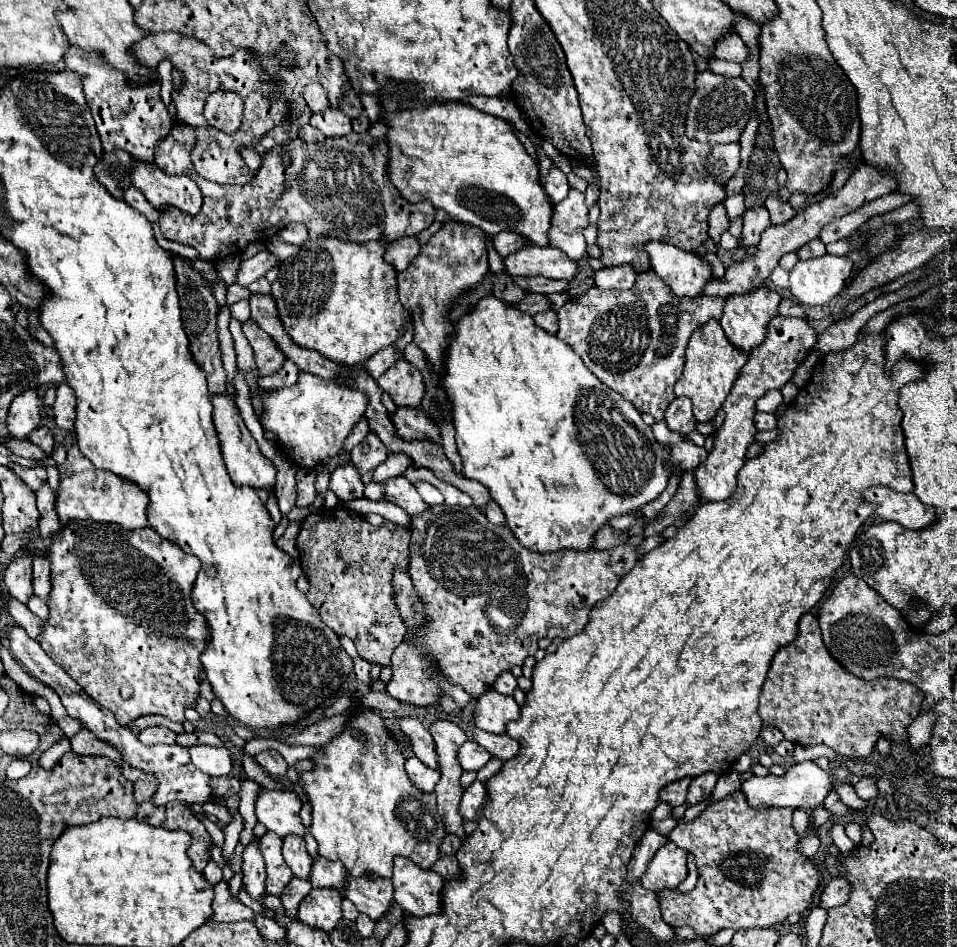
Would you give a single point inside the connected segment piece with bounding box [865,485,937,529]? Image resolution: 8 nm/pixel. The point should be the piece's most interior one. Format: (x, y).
(906, 509)

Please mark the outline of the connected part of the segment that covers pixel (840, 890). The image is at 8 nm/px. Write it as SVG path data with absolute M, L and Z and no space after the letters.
M831 879L823 893L821 893L821 907L829 909L829 907L837 907L837 905L843 905L847 899L849 899L849 883L843 881L843 879Z

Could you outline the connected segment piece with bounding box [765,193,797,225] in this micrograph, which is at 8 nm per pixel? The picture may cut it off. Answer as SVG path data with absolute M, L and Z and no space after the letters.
M771 193L765 201L765 207L771 215L771 223L773 225L783 225L785 221L789 221L793 215L797 215L797 211L789 205L789 203L781 203L777 201L777 193Z

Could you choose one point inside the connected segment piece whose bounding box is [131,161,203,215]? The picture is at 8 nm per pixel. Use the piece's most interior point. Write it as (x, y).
(181, 191)

